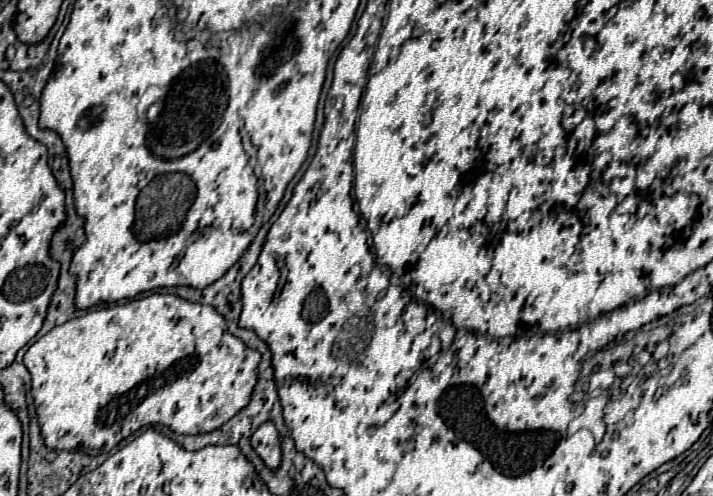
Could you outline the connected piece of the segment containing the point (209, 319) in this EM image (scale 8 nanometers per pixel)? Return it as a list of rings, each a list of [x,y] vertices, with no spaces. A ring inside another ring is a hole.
[[[152,294],[152,296],[146,296],[146,300],[140,298],[140,300],[122,304],[122,306],[92,310],[80,318],[72,318],[60,326],[54,326],[46,336],[36,340],[24,354],[24,364],[34,378],[32,396],[34,396],[38,422],[40,422],[42,438],[44,438],[46,446],[54,448],[54,450],[78,450],[78,452],[86,452],[90,456],[110,452],[122,438],[134,434],[136,430],[140,430],[146,424],[166,424],[168,428],[172,428],[178,434],[204,434],[204,432],[220,428],[230,416],[234,416],[234,412],[238,412],[238,408],[246,406],[246,400],[250,400],[250,392],[256,384],[258,362],[260,362],[260,354],[256,350],[248,348],[242,340],[238,340],[236,336],[232,336],[228,332],[228,326],[226,326],[226,320],[222,314],[218,314],[212,306],[194,304],[194,302],[188,302],[174,294]]]

